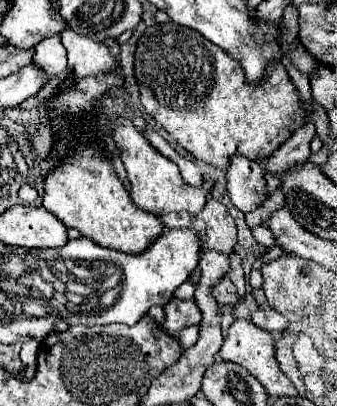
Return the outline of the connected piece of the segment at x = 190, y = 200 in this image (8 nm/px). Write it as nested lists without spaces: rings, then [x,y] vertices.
[[[116,120],[114,124],[114,140],[122,148],[122,162],[126,166],[128,178],[130,178],[130,198],[132,202],[146,212],[152,212],[156,216],[162,216],[166,212],[190,212],[198,214],[202,206],[208,200],[208,192],[212,188],[212,182],[204,182],[202,188],[188,186],[180,170],[174,162],[170,162],[166,156],[162,156],[136,128],[130,124],[130,120]]]

